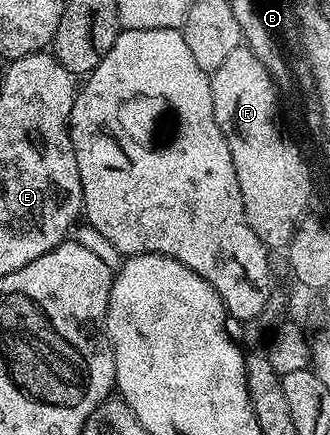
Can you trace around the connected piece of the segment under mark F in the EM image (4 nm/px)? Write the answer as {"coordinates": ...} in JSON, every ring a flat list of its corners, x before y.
{"coordinates":[[243,45,224,60,220,69,213,71,210,75,210,88,216,125,220,125,220,133,224,133,224,141,228,141,228,153,232,153,232,165,236,165,236,181,240,181,240,193,244,197,244,213,248,217,248,225,252,225,252,233,260,237,267,249,285,248,293,237,294,230,307,214,306,206,310,203,312,192,306,187,307,160,284,131,282,136,282,131,274,120,278,93,273,78,257,59,256,53]]}

